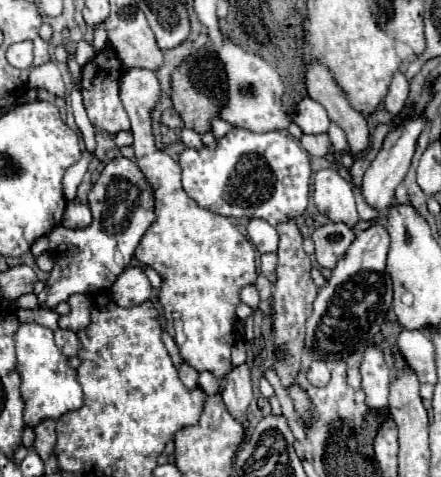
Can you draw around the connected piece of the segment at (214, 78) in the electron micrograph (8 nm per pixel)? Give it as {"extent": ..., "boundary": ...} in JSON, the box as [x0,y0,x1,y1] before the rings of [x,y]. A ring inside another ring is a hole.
{"extent":[172,48,228,134],"boundary":[[[206,48],[198,54],[192,54],[186,62],[182,62],[180,68],[174,70],[172,88],[174,88],[172,96],[174,110],[182,116],[184,126],[198,134],[210,132],[210,122],[218,116],[222,106],[226,104],[226,90],[228,90],[226,72],[220,58]]]}

